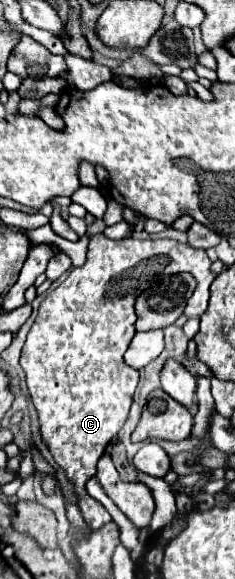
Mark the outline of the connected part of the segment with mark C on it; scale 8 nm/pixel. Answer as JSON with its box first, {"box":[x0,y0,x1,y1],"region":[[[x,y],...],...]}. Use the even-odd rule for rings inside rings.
{"box":[21,234,217,528],"region":[[[97,234],[89,242],[87,250],[87,262],[81,268],[73,268],[71,274],[47,294],[47,298],[39,306],[37,320],[27,336],[27,342],[21,352],[21,368],[25,370],[27,378],[27,390],[33,400],[33,406],[39,414],[39,428],[41,438],[47,444],[49,452],[53,454],[55,462],[65,470],[75,494],[77,494],[77,506],[81,510],[81,516],[89,528],[101,528],[101,524],[111,522],[109,512],[87,494],[85,482],[95,476],[97,460],[105,452],[111,438],[119,432],[119,428],[125,424],[133,392],[139,382],[139,372],[129,368],[123,362],[123,354],[129,348],[131,338],[135,336],[135,312],[133,312],[133,300],[153,282],[161,280],[169,274],[189,272],[193,278],[197,278],[197,294],[187,300],[184,315],[189,318],[199,318],[209,300],[209,286],[215,280],[217,274],[211,270],[211,260],[205,250],[191,248],[189,244],[181,244],[175,240],[109,240],[103,234]]]}

